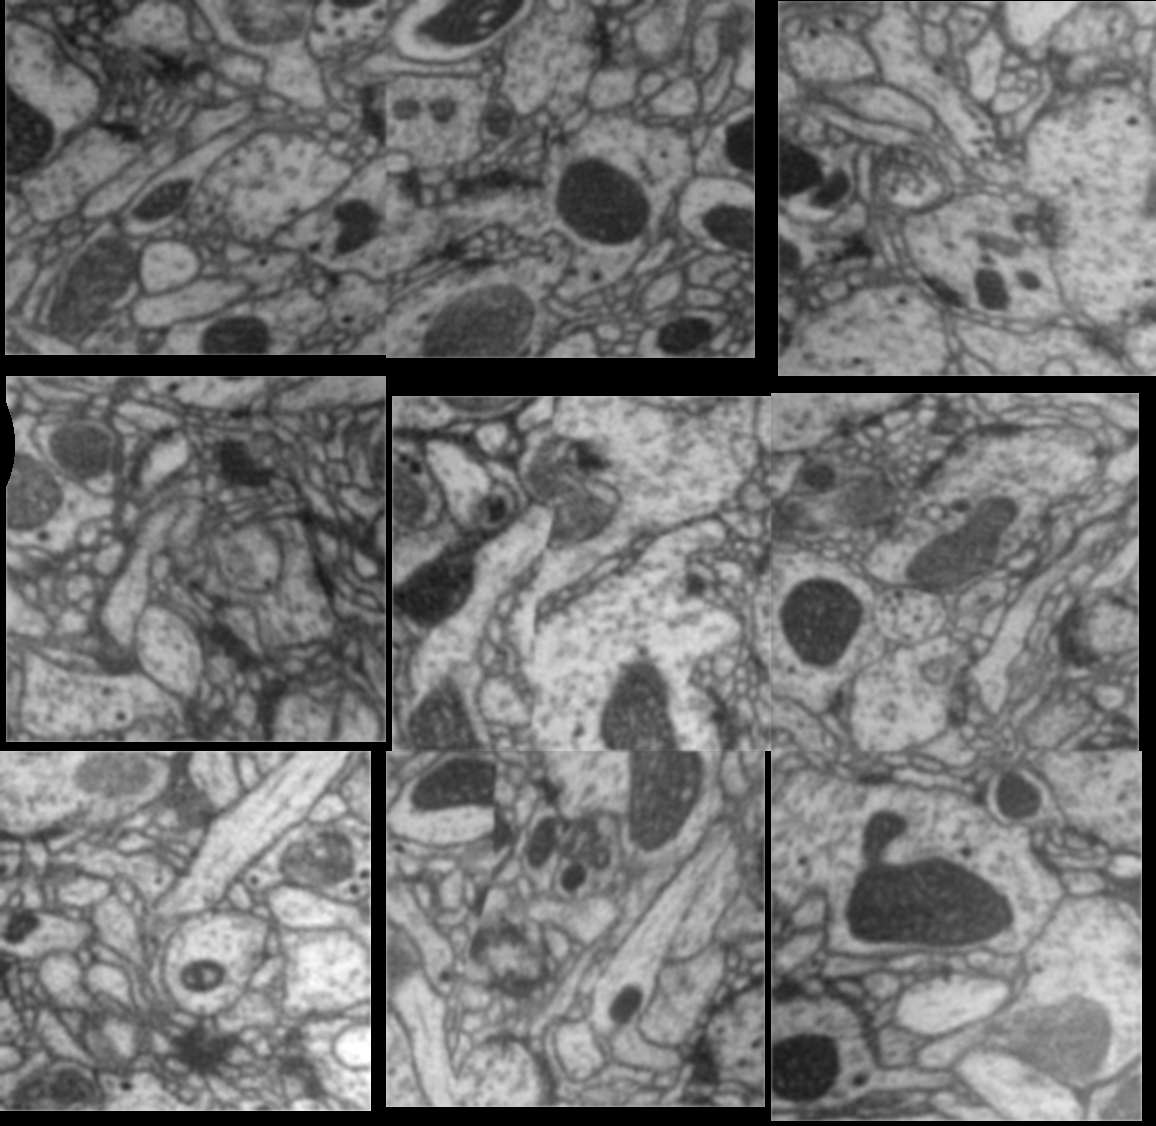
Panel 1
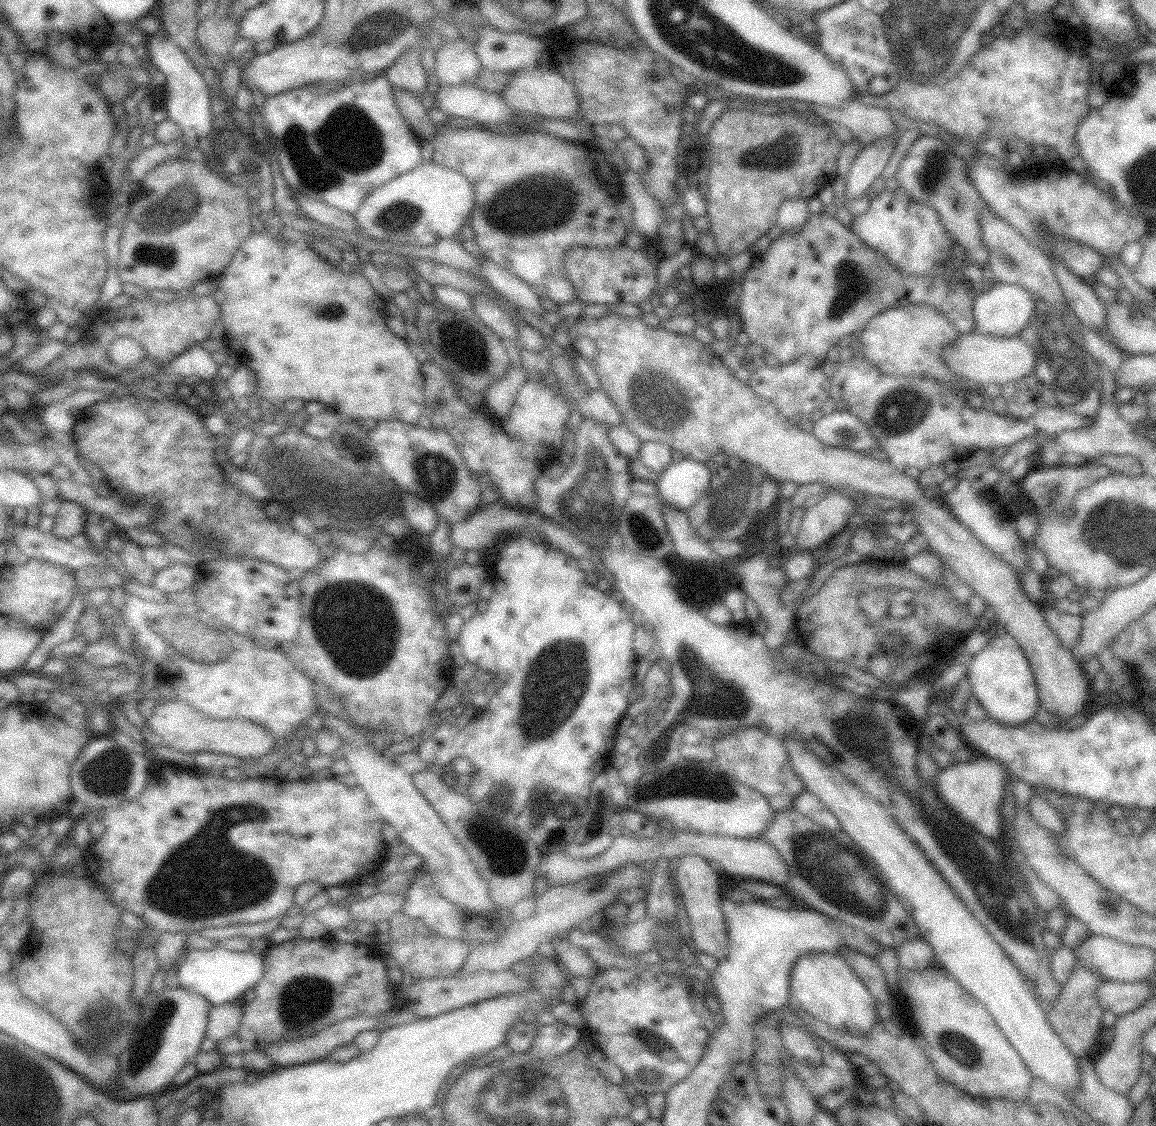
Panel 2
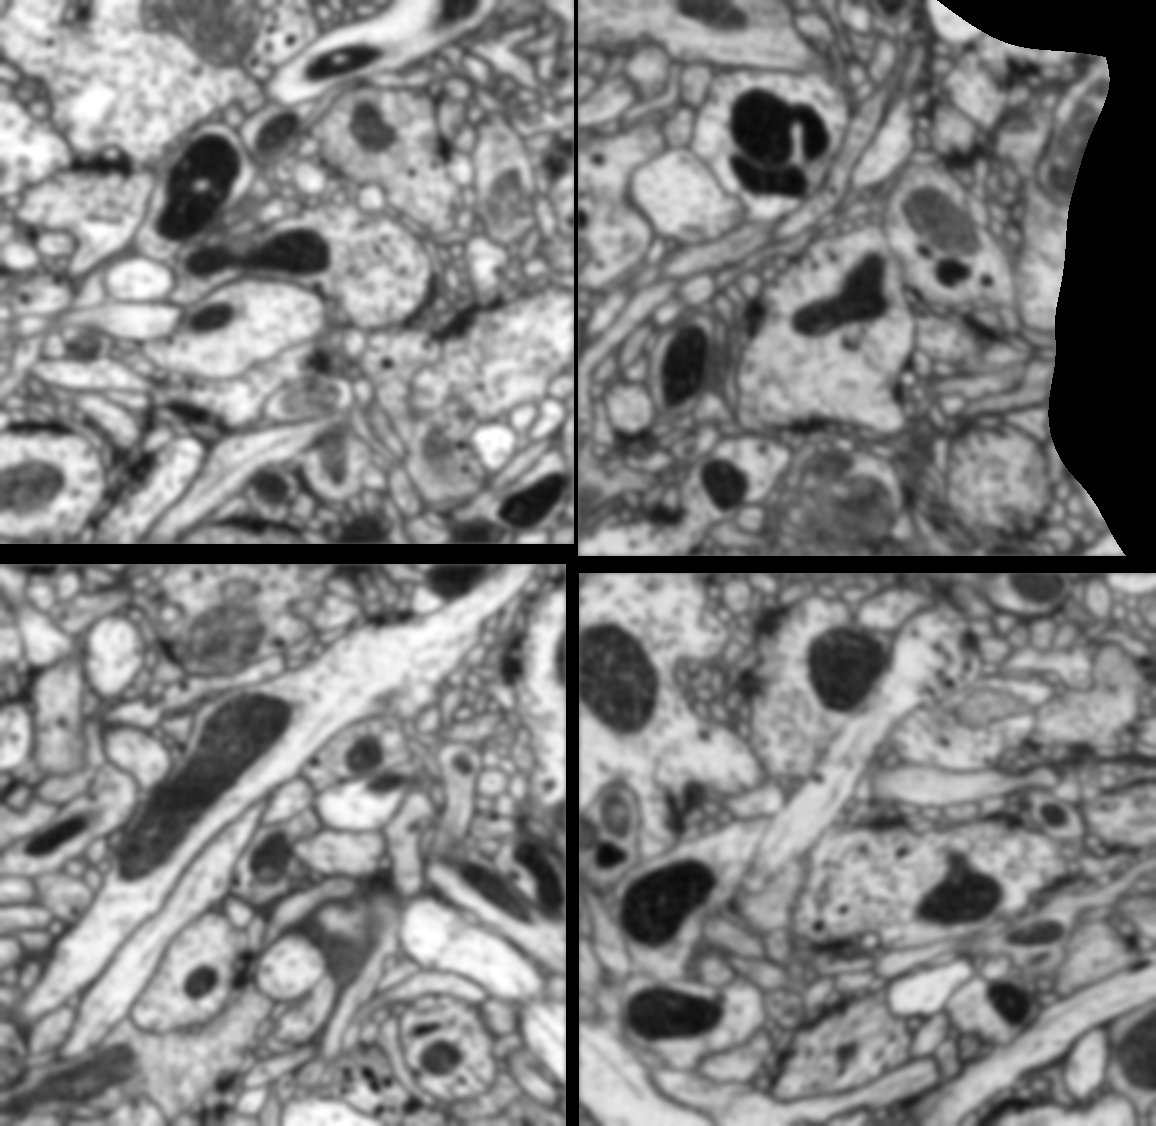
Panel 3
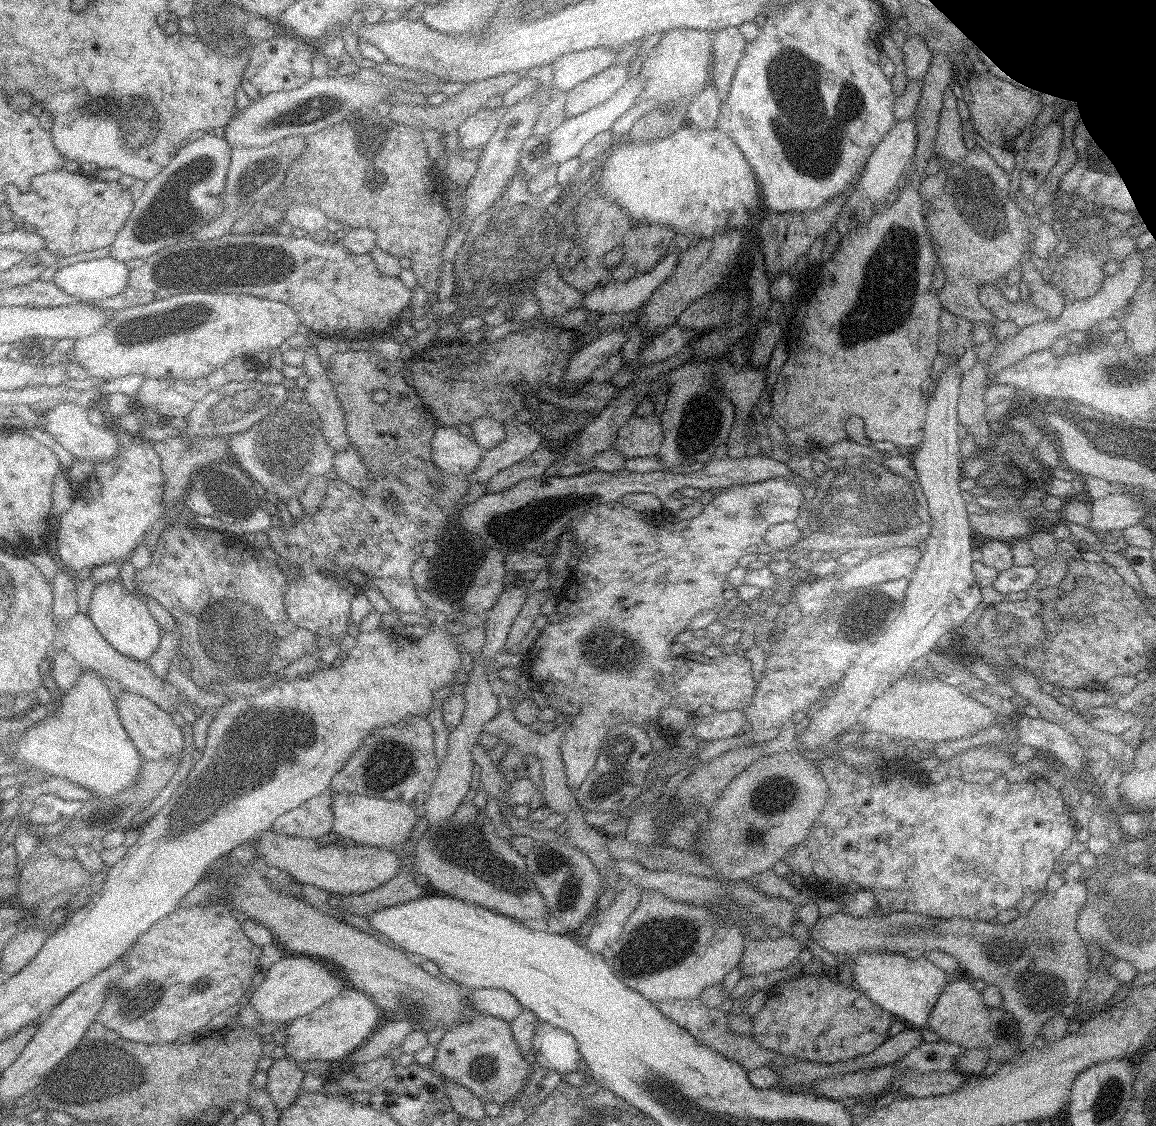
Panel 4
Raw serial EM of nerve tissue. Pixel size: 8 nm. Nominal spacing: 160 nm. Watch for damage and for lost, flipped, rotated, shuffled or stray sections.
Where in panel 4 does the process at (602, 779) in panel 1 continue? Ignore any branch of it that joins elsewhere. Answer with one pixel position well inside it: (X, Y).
(653, 571)

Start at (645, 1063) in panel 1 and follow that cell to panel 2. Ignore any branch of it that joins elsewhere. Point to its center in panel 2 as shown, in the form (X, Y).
(563, 905)

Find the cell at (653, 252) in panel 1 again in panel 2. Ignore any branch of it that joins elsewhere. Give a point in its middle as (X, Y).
(518, 293)

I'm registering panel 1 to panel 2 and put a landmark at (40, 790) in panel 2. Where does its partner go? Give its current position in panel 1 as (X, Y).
(1084, 812)

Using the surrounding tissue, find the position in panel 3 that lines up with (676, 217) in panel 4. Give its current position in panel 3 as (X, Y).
(645, 226)

